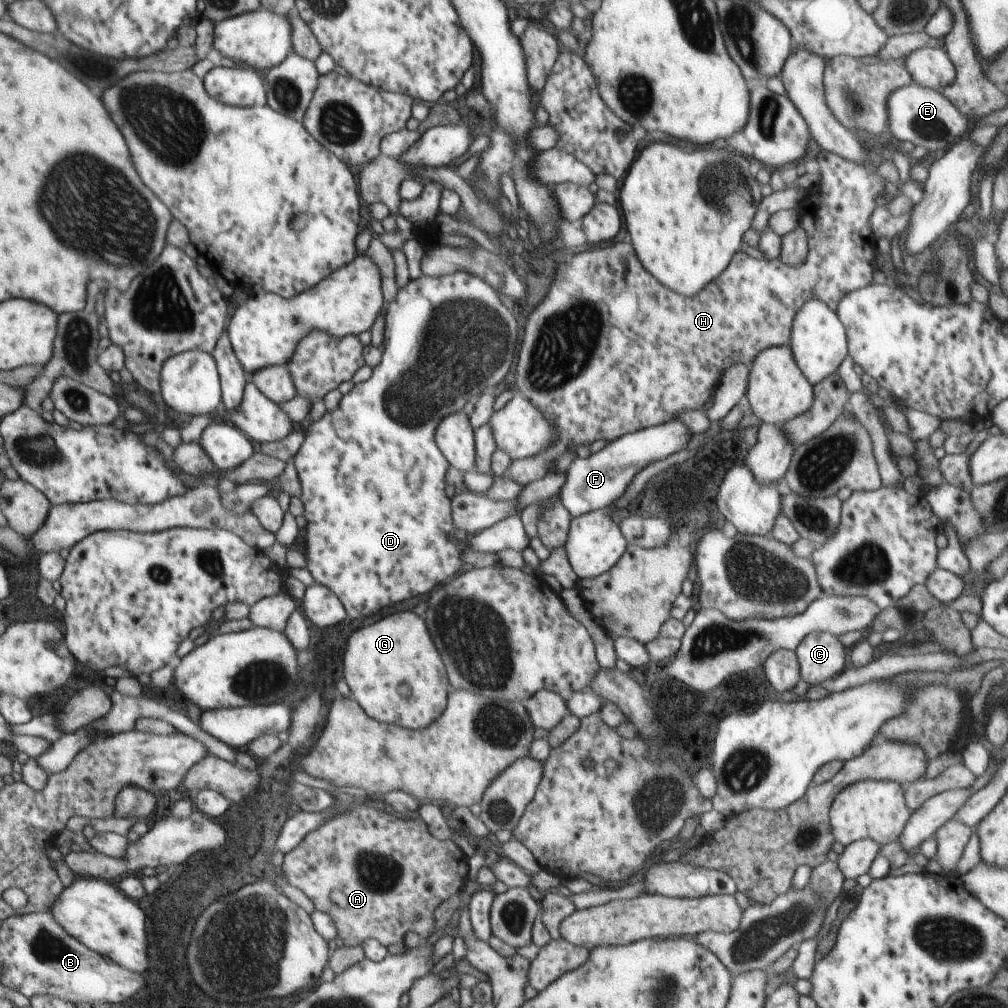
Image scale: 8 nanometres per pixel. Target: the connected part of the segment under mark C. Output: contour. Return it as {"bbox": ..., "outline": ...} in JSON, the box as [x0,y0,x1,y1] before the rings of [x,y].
{"bbox":[795,632,846,685],"outline":[[[813,632],[795,648],[801,679],[819,685],[826,678],[839,675],[846,666],[844,645],[831,632]]]}

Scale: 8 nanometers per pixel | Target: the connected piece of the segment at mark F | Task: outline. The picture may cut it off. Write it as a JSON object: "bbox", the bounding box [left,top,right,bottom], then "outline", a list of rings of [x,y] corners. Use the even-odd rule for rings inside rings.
{"bbox":[559,420,694,518],"outline":[[[680,420],[666,421],[621,436],[588,458],[577,458],[571,462],[566,473],[566,481],[559,492],[561,503],[571,514],[572,518],[606,508],[622,496],[632,478],[652,462],[664,460],[670,454],[684,449],[694,438],[694,433]]]}

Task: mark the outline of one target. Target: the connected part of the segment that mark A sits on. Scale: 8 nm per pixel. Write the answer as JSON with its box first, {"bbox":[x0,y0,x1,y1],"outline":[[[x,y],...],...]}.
{"bbox":[276,805,469,947],"outline":[[[358,805],[309,832],[294,850],[284,855],[276,877],[278,883],[288,883],[302,890],[316,911],[330,916],[344,946],[355,947],[373,938],[388,947],[404,943],[408,931],[416,932],[424,941],[434,934],[434,910],[463,889],[469,878],[469,859],[453,840],[432,836],[417,814],[404,819],[384,810]]]}

